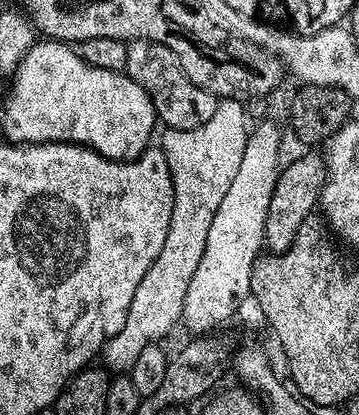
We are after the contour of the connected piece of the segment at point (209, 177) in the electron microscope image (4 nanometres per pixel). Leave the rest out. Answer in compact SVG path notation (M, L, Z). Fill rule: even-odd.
M219 99L213 117L205 121L205 125L197 125L197 129L166 128L162 133L163 143L161 150L165 153L165 161L169 165L169 173L173 181L173 217L169 217L169 233L165 237L165 246L161 253L157 253L157 261L149 265L149 273L141 277L141 285L137 285L137 293L133 293L133 305L129 305L125 325L121 325L121 333L103 344L101 359L106 366L115 373L130 372L133 361L141 354L141 349L150 347L160 342L162 335L167 335L183 318L185 293L189 293L189 281L193 281L193 272L205 253L205 240L209 238L209 228L213 217L217 213L217 205L225 198L233 176L240 168L241 159L245 154L245 147L249 130L245 127L244 104L237 99Z

